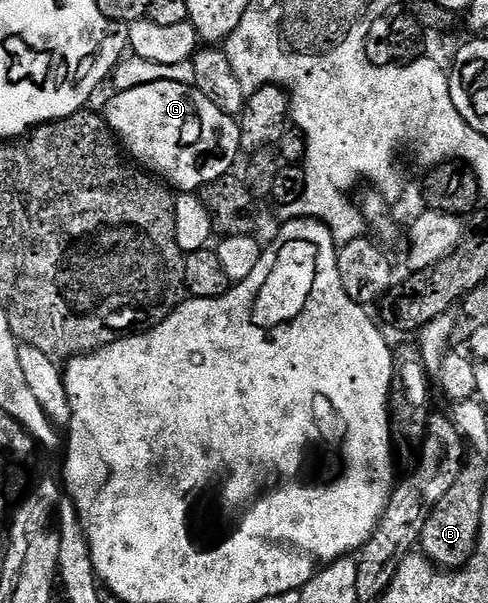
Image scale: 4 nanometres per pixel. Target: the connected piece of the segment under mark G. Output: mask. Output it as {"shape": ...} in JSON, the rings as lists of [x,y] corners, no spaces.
{"shape":[[[157,81],[113,95],[104,108],[104,116],[121,148],[143,170],[157,175],[175,190],[201,191],[208,183],[229,174],[238,161],[238,153],[243,152],[239,118],[216,107],[194,85]]]}

